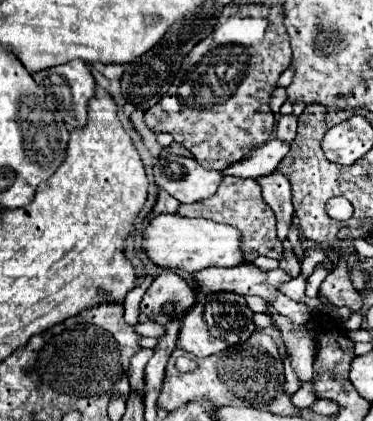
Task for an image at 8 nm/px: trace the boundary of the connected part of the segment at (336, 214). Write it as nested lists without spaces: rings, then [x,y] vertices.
[[[333,197],[329,199],[327,213],[337,221],[345,221],[351,217],[351,203],[345,197]]]

